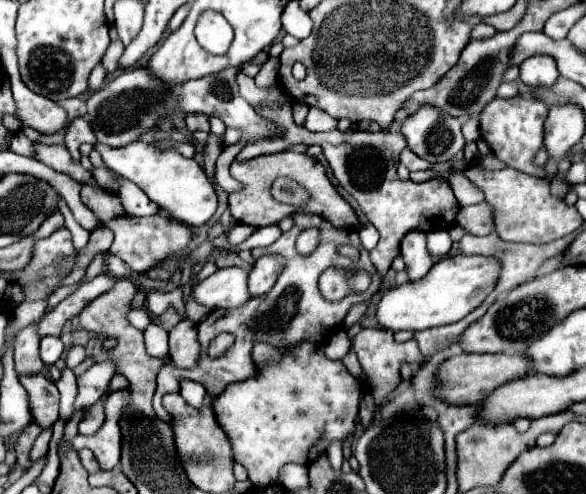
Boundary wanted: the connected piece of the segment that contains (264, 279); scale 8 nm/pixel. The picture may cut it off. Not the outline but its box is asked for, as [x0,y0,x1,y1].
[249,255,285,297]

